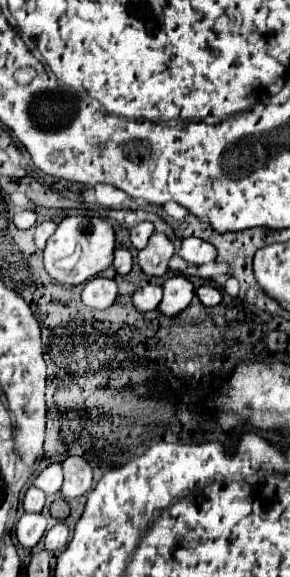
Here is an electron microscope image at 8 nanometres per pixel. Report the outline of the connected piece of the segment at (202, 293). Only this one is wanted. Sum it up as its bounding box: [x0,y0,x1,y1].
[196,284,222,306]

